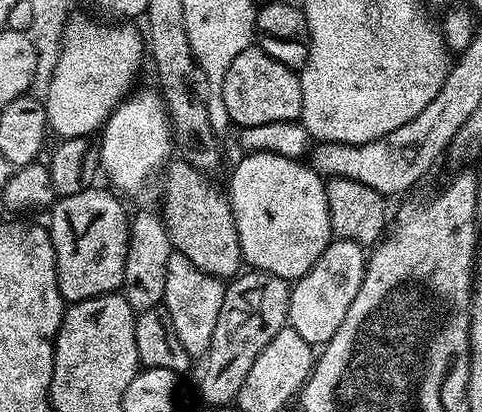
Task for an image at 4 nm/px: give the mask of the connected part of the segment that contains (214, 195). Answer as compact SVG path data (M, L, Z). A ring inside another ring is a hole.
M183 159L173 160L167 166L167 173L168 178L164 181L164 209L162 208L162 216L175 252L186 255L186 259L190 259L190 263L194 263L194 267L198 267L203 273L209 273L221 279L231 279L237 276L242 269L238 227L234 223L232 205L228 201L225 190L221 186L219 189L208 178L211 176L205 170L196 169L190 162Z

